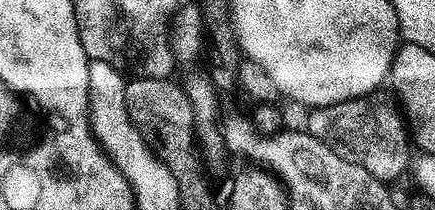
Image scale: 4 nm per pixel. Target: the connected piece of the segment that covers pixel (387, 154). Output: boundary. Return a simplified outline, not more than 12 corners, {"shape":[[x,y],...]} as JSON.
{"shape":[[392,93],[314,107],[306,133],[389,184],[411,164]]}

